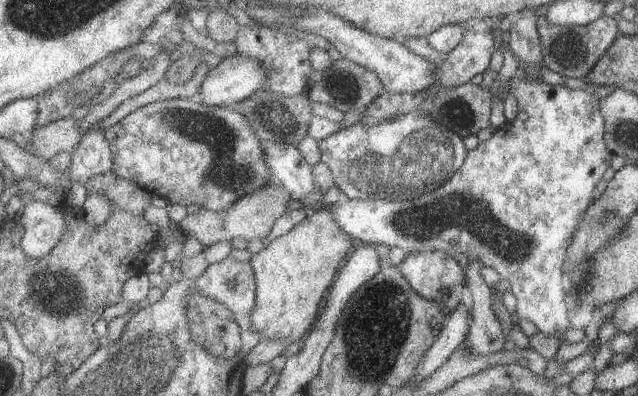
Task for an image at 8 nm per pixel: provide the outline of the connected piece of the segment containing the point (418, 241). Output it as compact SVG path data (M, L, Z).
M515 57L518 61L518 67L511 79L505 84L507 91L515 98L518 105L518 111L524 111L527 115L525 121L511 120L505 121L501 127L496 128L489 139L480 141L472 150L467 150L467 155L461 164L461 167L446 181L445 184L441 184L437 189L423 194L422 196L410 199L410 200L360 200L357 198L348 199L346 203L335 202L331 205L323 207L321 199L323 199L323 193L320 189L313 184L313 167L307 163L307 159L301 155L301 151L297 149L296 145L288 144L286 141L277 142L262 142L263 149L266 153L266 162L270 166L271 171L278 177L279 181L284 185L284 188L292 195L293 200L299 200L301 206L314 207L314 210L309 210L309 213L315 213L317 210L324 210L327 208L334 213L339 225L347 232L351 234L351 237L355 239L358 244L377 244L385 245L389 248L398 247L402 249L406 254L439 250L446 253L449 256L453 256L454 253L463 253L465 257L473 256L479 259L483 266L489 266L493 268L505 281L509 282L510 292L516 299L516 314L518 318L528 319L535 325L539 332L548 336L556 337L559 343L567 343L563 339L563 332L571 328L569 319L567 318L567 311L569 310L567 293L570 287L570 281L565 273L564 261L566 258L566 249L570 244L572 235L579 225L582 215L591 205L591 191L593 187L597 185L597 182L601 180L601 175L607 167L610 166L610 157L612 154L607 151L607 146L604 142L604 119L600 112L598 96L593 94L592 89L585 90L572 90L561 84L550 85L541 78L531 78L526 80L524 76L525 64L523 60Z

